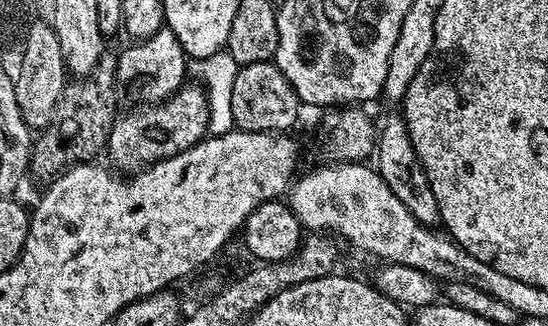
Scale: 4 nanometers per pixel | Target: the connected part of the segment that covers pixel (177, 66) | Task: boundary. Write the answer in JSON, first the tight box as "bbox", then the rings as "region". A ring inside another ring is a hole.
{"bbox":[116,25,190,105],"region":[[[165,25],[154,37],[133,42],[116,61],[116,85],[119,94],[128,105],[151,105],[169,99],[175,91],[185,86],[184,74],[188,71],[190,60],[185,55],[178,37]]]}

